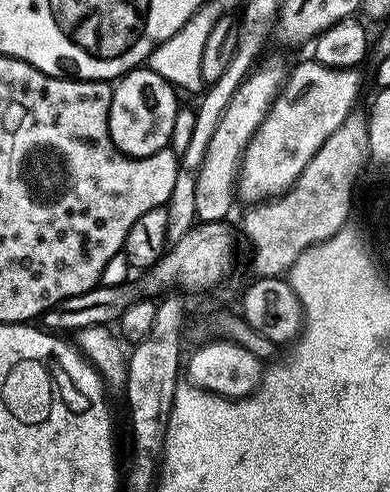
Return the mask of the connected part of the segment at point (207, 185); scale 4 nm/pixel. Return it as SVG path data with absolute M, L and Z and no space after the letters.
M260 61L256 69L248 74L247 79L233 92L233 100L229 100L229 108L225 108L225 116L221 116L217 128L213 131L213 140L209 140L209 148L205 151L205 160L201 160L201 168L196 174L197 180L197 219L199 222L221 222L228 216L231 205L237 202L237 183L239 166L243 163L243 153L253 140L257 128L271 111L271 105L283 83L287 81L288 67L279 62Z

